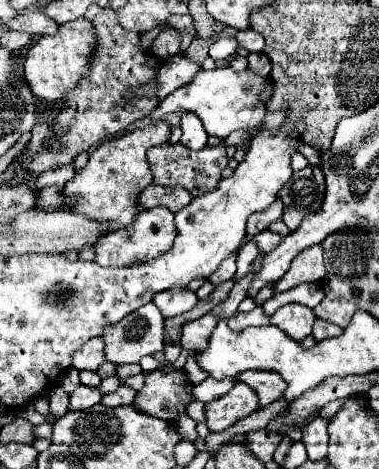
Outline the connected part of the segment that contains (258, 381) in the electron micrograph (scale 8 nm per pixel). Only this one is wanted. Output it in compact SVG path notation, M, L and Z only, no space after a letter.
M241 373L237 376L239 381L245 381L259 397L259 405L265 407L269 405L271 401L277 401L277 397L283 397L283 391L285 391L285 381L281 375L277 373Z

